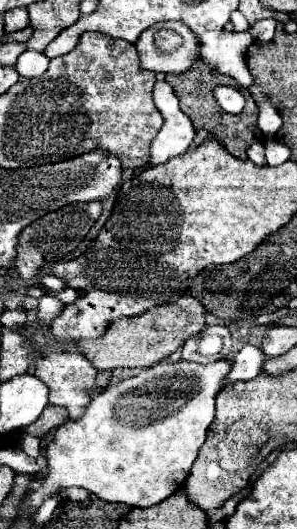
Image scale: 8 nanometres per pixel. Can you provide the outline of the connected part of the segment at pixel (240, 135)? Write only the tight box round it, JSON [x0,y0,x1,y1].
[165,61,263,159]

